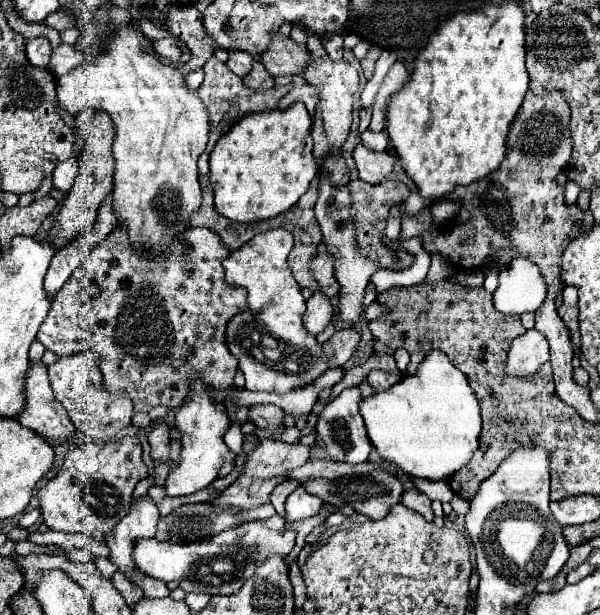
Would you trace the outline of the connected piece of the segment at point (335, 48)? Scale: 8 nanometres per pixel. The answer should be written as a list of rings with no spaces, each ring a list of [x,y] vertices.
[[[335,35],[335,37],[323,37],[323,47],[327,49],[329,57],[333,61],[341,61],[343,59],[343,39],[341,35]]]

